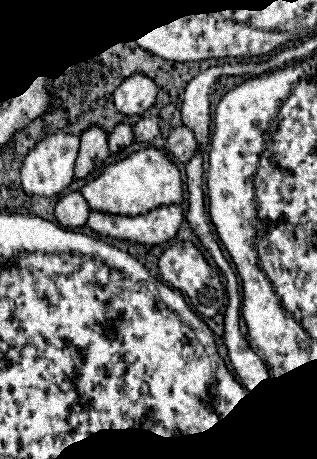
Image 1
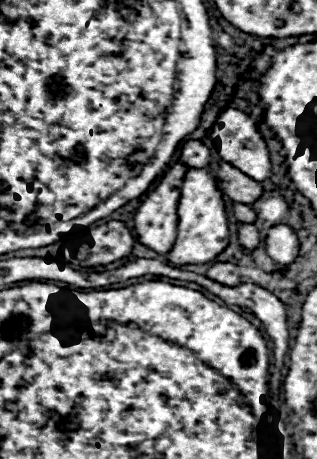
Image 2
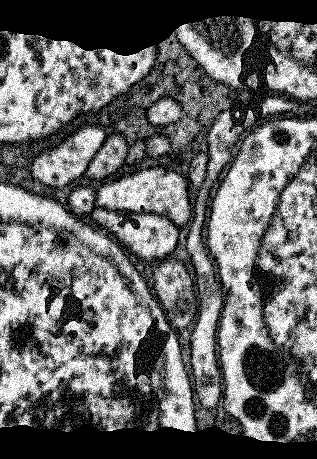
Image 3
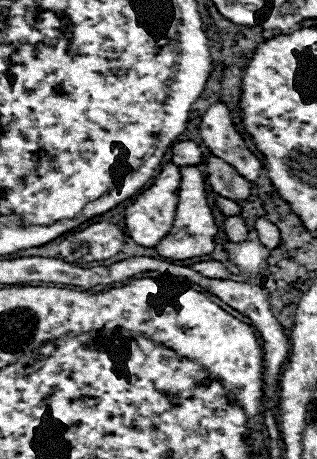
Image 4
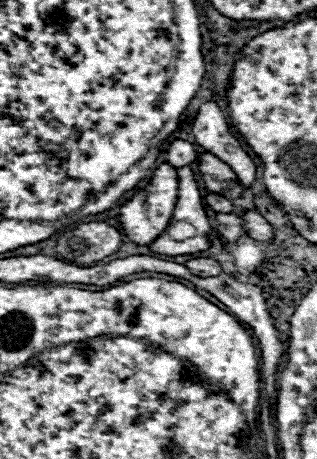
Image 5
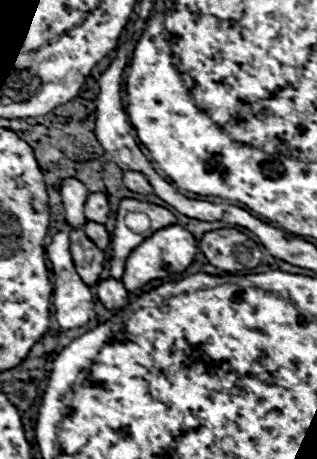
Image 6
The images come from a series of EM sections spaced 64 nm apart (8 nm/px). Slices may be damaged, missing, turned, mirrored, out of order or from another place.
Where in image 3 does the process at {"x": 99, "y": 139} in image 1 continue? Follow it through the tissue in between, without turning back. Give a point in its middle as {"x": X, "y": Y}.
{"x": 111, "y": 156}

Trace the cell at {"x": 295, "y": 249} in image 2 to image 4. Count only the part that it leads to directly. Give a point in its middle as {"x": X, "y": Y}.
{"x": 270, "y": 236}

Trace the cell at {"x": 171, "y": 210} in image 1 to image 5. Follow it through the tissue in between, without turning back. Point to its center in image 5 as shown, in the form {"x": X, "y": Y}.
{"x": 145, "y": 218}

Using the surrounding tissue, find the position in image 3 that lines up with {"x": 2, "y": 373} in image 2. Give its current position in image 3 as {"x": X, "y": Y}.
{"x": 308, "y": 380}

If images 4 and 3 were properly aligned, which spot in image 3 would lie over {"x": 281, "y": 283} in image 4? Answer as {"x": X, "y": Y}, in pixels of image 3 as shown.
{"x": 207, "y": 105}

